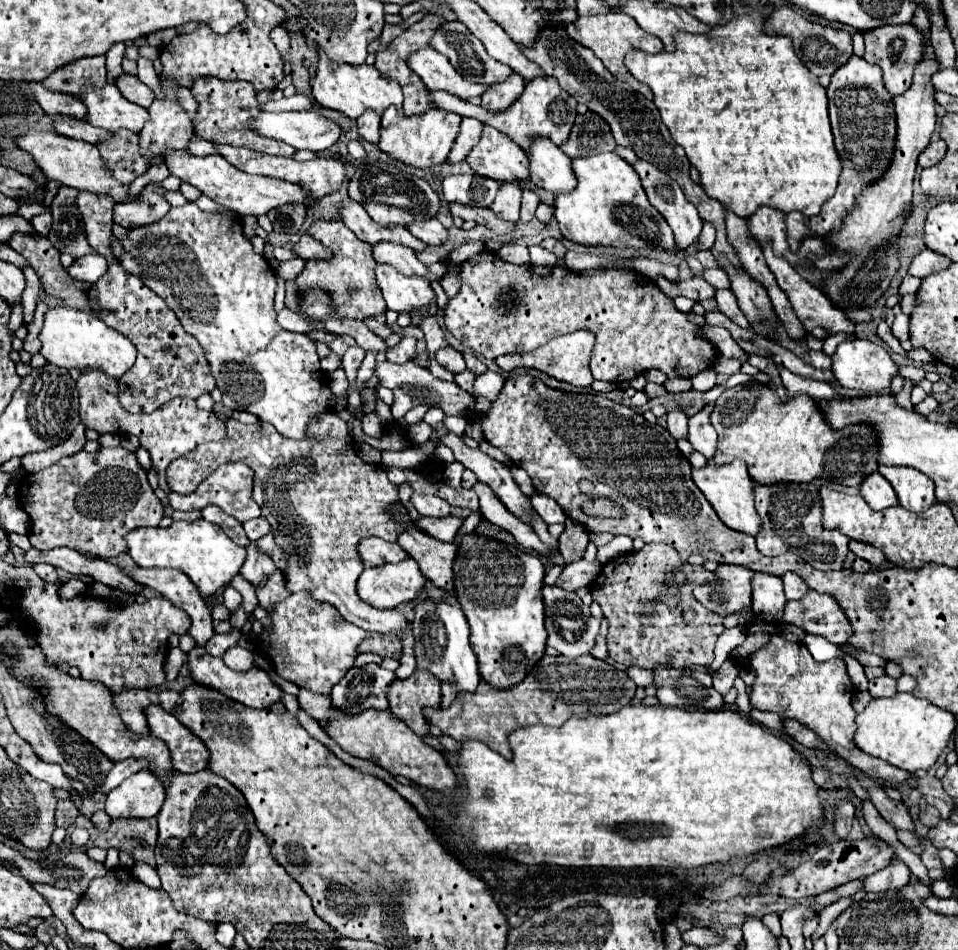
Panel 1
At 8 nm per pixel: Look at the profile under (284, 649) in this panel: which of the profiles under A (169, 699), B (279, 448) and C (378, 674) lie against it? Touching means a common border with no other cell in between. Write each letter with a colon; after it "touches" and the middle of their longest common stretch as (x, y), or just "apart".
A: apart
B: touches (334, 606)
C: touches (340, 679)

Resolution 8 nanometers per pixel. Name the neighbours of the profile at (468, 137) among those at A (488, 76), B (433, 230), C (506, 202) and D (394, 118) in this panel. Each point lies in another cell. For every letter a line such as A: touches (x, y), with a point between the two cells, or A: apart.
A: apart
B: apart
C: apart
D: touches (454, 139)

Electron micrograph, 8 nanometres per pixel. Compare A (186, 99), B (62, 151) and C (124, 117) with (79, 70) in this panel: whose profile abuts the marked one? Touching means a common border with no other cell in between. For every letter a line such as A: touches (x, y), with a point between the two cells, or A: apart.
A: apart
B: apart
C: touches (92, 84)

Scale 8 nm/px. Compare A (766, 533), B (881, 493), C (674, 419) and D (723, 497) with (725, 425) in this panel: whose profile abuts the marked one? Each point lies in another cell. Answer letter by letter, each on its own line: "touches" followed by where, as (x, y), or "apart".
A: touches (779, 482)
B: touches (866, 477)
C: apart
D: touches (732, 461)

